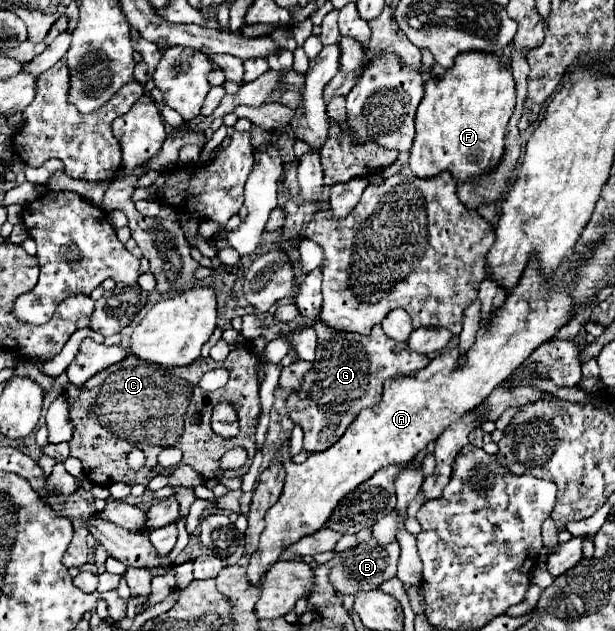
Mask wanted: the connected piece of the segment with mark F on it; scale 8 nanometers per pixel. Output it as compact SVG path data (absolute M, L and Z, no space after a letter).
M465 52L451 70L425 82L425 96L415 114L415 140L409 168L419 178L433 178L449 170L457 182L475 180L491 172L503 152L507 122L515 108L515 82L499 56Z

